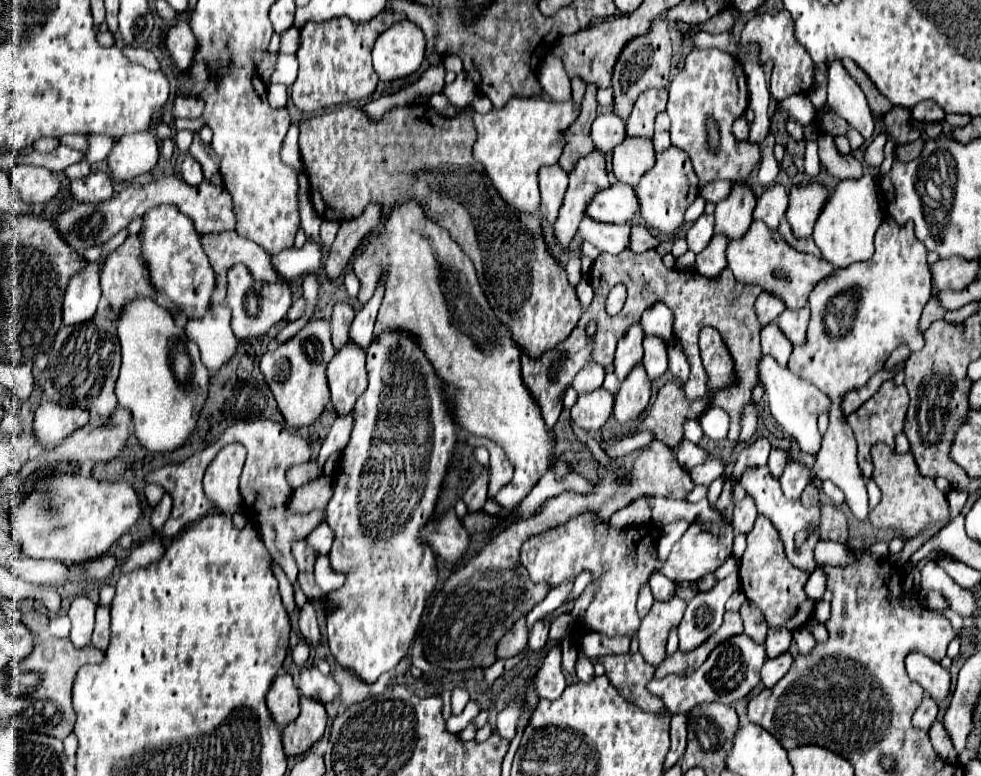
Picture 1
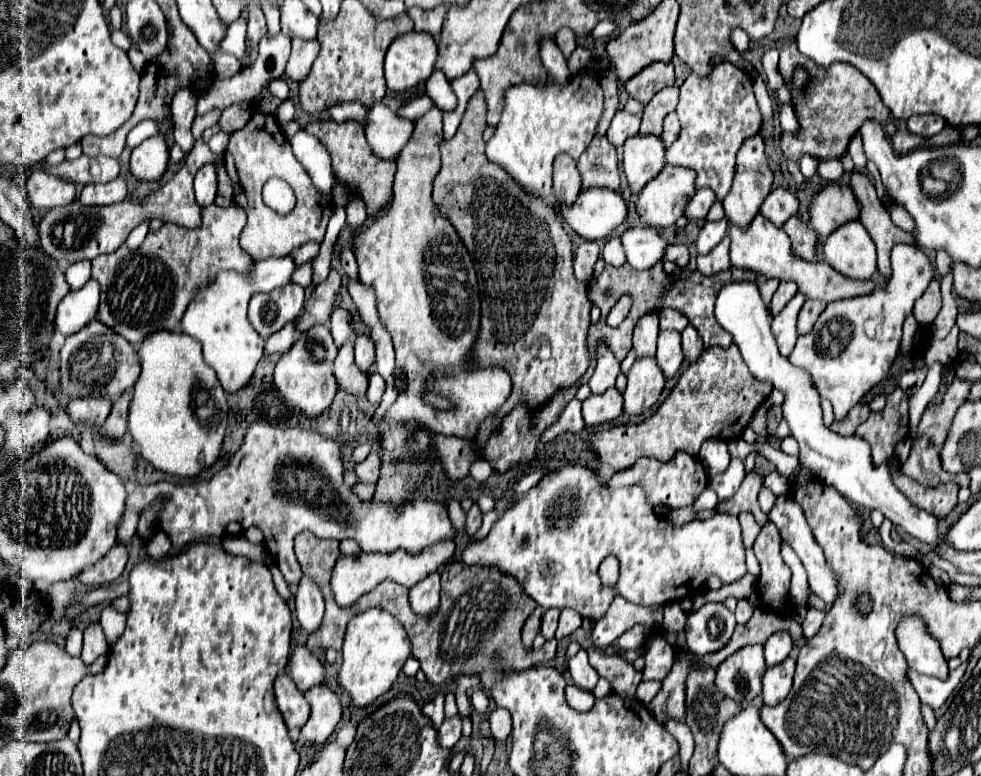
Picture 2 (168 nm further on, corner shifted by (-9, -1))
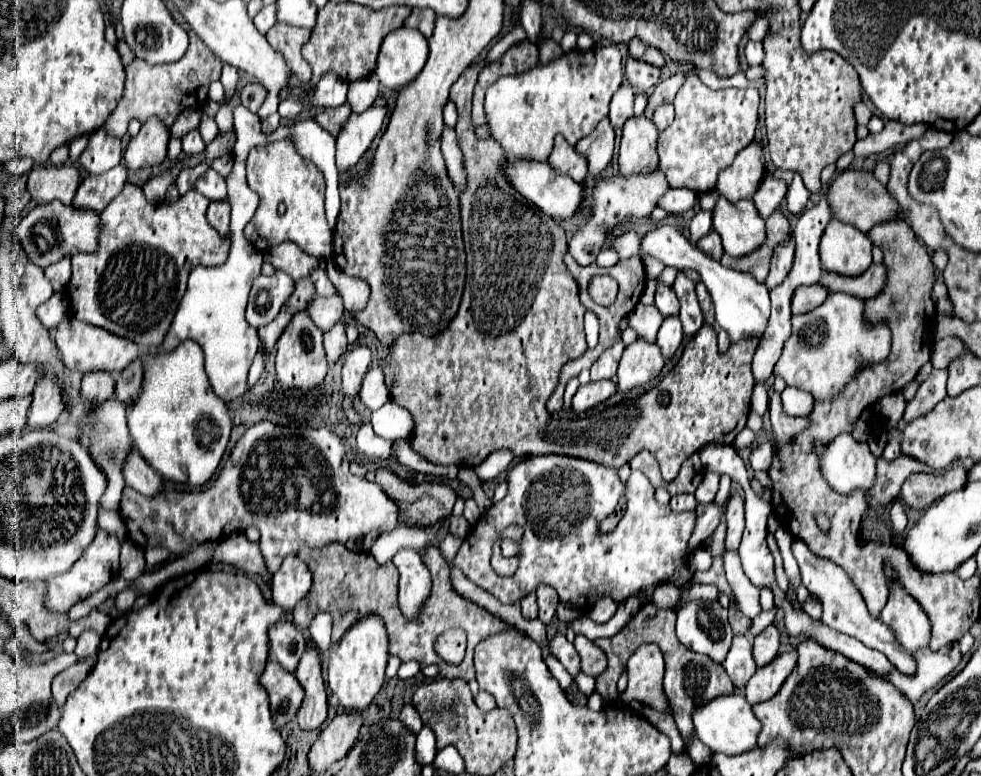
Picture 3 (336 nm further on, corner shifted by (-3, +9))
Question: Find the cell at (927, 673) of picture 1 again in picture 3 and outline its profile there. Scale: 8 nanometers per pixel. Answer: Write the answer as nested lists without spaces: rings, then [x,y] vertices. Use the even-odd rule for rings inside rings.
[[[898,575],[894,583],[890,583],[890,597],[886,607],[882,609],[880,619],[894,629],[902,647],[910,653],[916,653],[920,647],[928,647],[930,641],[930,621],[920,603],[906,593],[900,585]]]

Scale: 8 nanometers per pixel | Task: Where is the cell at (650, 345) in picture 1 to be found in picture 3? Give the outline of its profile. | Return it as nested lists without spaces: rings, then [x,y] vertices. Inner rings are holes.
[[[666,317],[658,331],[658,341],[656,341],[666,359],[670,359],[676,353],[676,349],[682,343],[682,337],[684,337],[684,333],[682,333],[682,325],[680,325],[678,317]]]

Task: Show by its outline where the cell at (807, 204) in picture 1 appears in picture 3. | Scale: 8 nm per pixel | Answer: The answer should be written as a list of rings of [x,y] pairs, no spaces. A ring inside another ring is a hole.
[[[846,169],[846,171],[842,171],[830,183],[828,201],[830,201],[830,207],[834,211],[834,219],[850,223],[856,229],[860,229],[862,233],[868,233],[878,223],[886,223],[886,221],[894,221],[894,219],[902,217],[902,209],[900,209],[898,201],[894,201],[894,197],[886,189],[886,185],[882,185],[868,171],[858,171],[858,169]]]

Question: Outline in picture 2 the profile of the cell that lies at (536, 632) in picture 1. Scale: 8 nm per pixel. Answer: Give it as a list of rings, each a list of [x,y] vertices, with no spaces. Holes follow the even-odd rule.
[[[548,609],[542,617],[542,635],[544,639],[552,639],[554,633],[556,633],[556,627],[558,627],[558,609]]]

